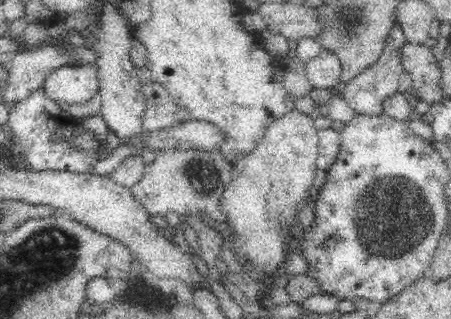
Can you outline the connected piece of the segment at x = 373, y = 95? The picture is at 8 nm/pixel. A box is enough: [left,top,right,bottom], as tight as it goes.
[341,22,406,116]

